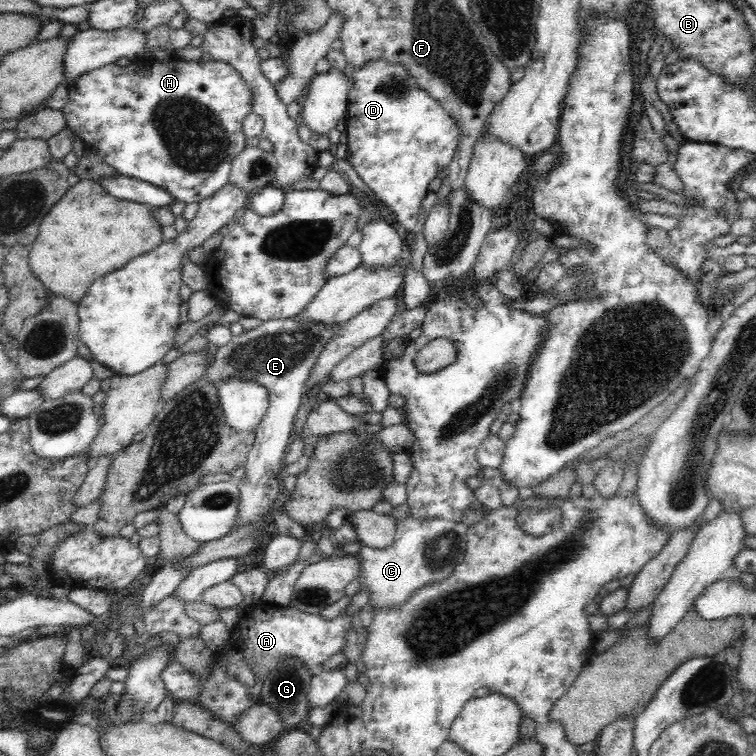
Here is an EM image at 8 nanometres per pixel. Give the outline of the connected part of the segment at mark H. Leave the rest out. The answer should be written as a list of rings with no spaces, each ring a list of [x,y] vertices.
[[[173,54],[167,61],[148,60],[141,57],[140,62],[130,63],[130,66],[116,66],[116,63],[105,64],[100,68],[92,69],[90,72],[81,74],[68,87],[68,102],[65,103],[61,111],[64,113],[67,126],[71,128],[74,135],[81,138],[86,149],[98,154],[107,165],[118,171],[118,174],[138,180],[144,180],[170,191],[176,200],[190,204],[190,202],[200,202],[202,199],[212,196],[225,184],[228,184],[230,168],[232,162],[245,150],[246,135],[242,128],[244,118],[252,113],[252,90],[248,83],[244,81],[244,76],[240,70],[224,60],[212,59],[204,62],[202,60],[188,60]]]

